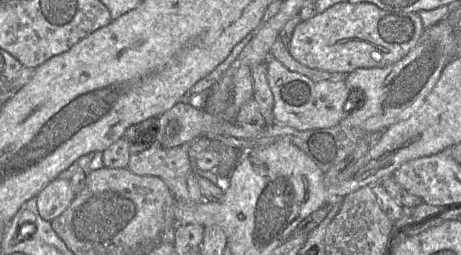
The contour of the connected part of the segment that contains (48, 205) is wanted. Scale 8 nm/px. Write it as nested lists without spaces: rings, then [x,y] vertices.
[[[54,179],[36,196],[39,215],[51,223],[67,209],[74,197],[75,193],[69,180]]]

